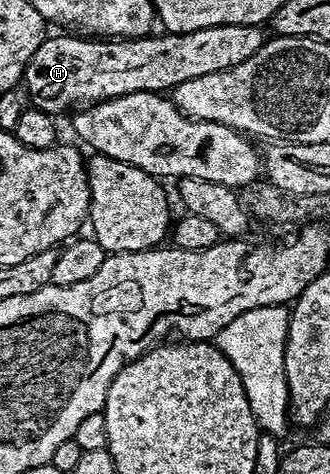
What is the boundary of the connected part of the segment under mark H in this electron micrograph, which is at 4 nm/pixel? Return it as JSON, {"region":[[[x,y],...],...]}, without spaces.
{"region":[[[214,25],[194,33],[159,33],[143,38],[117,38],[115,41],[105,41],[100,37],[79,39],[76,35],[56,35],[53,39],[52,36],[46,37],[26,65],[22,87],[26,95],[28,90],[32,98],[29,99],[31,106],[53,117],[59,116],[59,111],[71,112],[135,91],[168,93],[172,88],[182,85],[182,81],[194,81],[194,77],[206,77],[206,73],[225,71],[254,57],[254,53],[258,53],[260,46],[266,42],[266,35],[260,31],[263,30],[256,25]]]}

